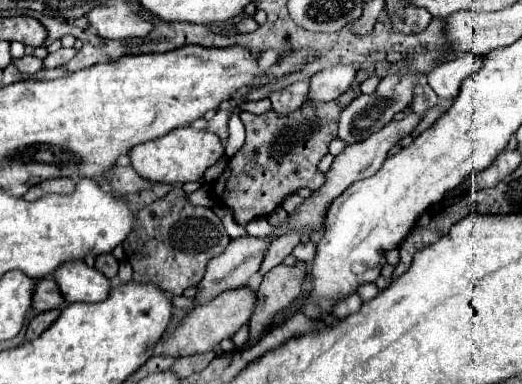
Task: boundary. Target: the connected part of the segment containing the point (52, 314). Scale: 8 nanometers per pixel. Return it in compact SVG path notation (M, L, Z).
M53 309L53 311L47 311L47 313L39 313L37 317L31 319L29 327L27 327L27 337L25 341L33 341L37 335L41 335L57 317L59 317L61 309Z

